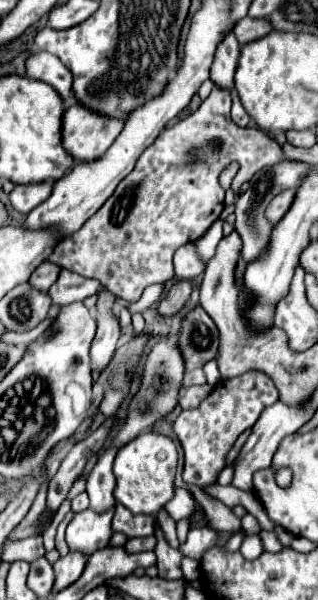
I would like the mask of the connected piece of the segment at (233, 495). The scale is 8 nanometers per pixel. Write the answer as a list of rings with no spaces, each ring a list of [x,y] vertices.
[[[217,483],[205,487],[203,490],[212,497],[222,501],[230,508],[233,508],[236,505],[242,505],[250,514],[256,517],[261,529],[273,531],[273,533],[277,535],[277,539],[281,539],[281,545],[283,545],[285,549],[291,547],[293,535],[291,535],[287,529],[283,529],[279,523],[275,523],[275,521],[269,519],[266,510],[262,504],[257,501],[252,492],[237,489],[232,485],[221,486]]]

